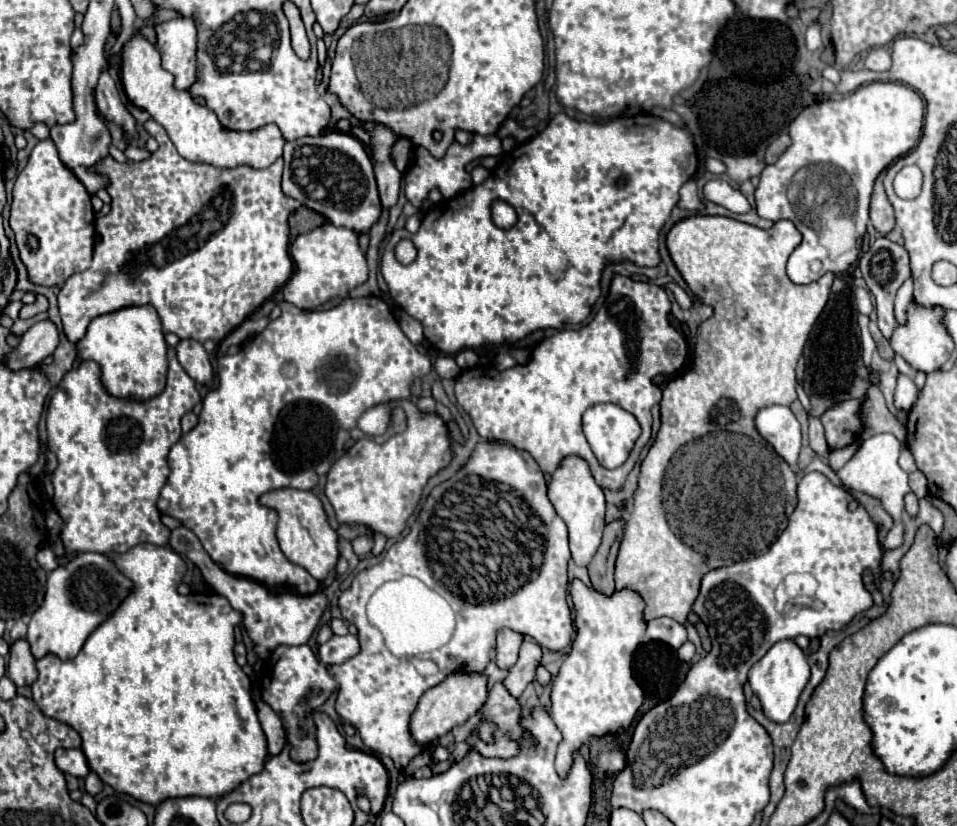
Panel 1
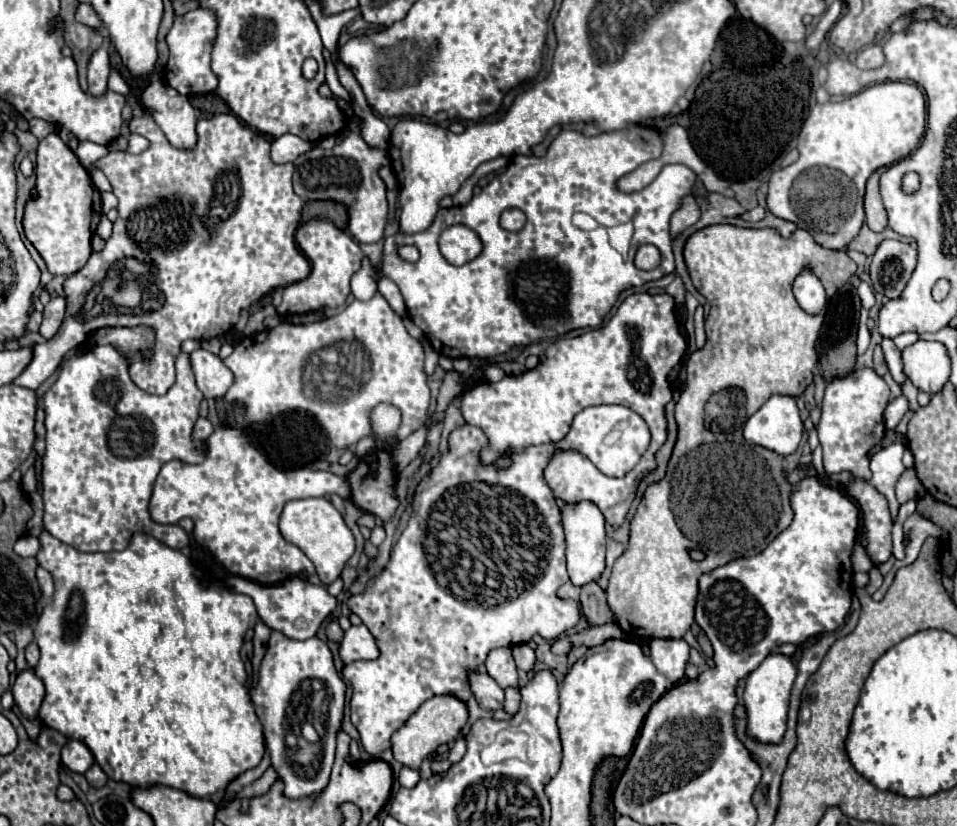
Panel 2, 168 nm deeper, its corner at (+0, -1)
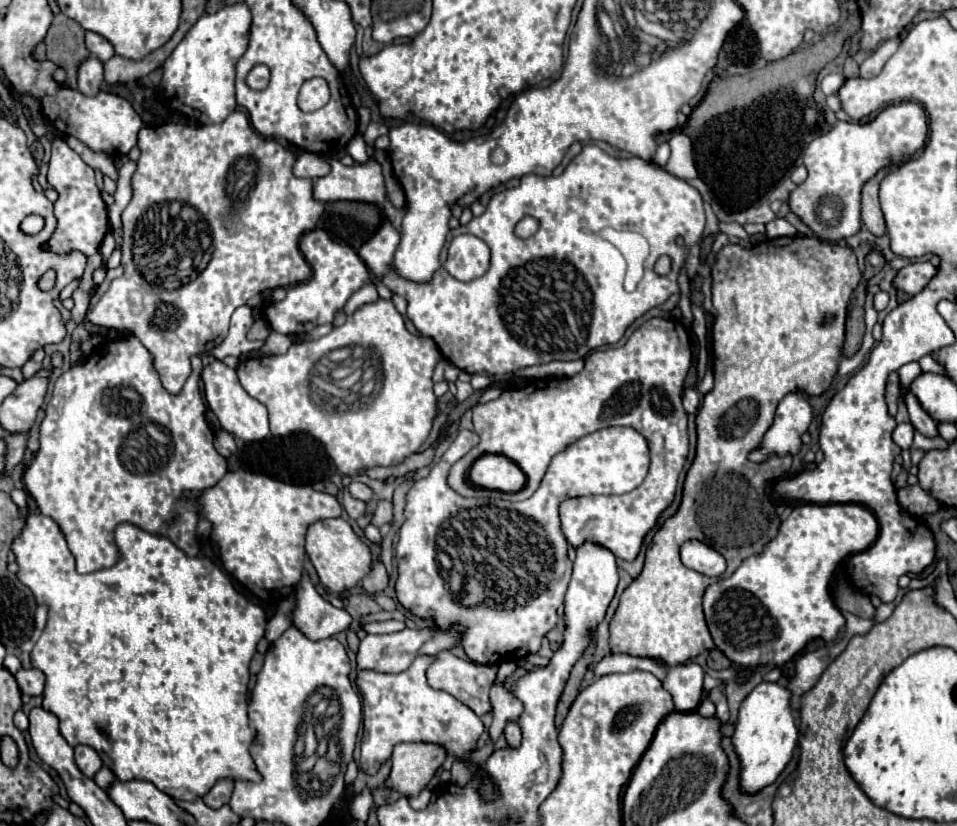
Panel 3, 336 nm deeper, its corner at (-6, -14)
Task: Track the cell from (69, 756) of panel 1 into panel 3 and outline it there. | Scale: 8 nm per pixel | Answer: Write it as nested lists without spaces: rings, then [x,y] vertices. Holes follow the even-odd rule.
[[[76,746],[74,748],[74,760],[80,772],[88,778],[94,778],[94,774],[102,768],[102,760],[90,746]]]

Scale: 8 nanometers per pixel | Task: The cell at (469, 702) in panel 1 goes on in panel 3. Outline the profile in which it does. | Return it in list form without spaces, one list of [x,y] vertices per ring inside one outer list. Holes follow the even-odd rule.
[[[402,742],[392,752],[392,772],[386,786],[396,788],[404,796],[416,796],[444,764],[448,752],[434,742]]]

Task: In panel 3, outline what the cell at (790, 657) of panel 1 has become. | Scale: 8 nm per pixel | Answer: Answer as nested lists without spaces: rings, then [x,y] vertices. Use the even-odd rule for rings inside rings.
[[[760,682],[740,704],[740,716],[732,736],[738,758],[742,760],[742,790],[756,792],[772,784],[786,768],[798,740],[798,730],[790,708],[792,692],[778,682]]]

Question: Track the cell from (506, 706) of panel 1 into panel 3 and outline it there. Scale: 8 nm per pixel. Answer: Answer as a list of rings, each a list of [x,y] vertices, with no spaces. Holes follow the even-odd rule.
[[[444,650],[444,652],[436,654],[436,660],[428,668],[426,676],[428,676],[428,684],[432,688],[444,690],[444,692],[456,696],[460,702],[464,702],[468,708],[472,708],[476,712],[476,716],[484,716],[484,714],[492,712],[488,692],[490,692],[490,686],[494,682],[494,676],[496,676],[496,666],[482,666],[482,664],[466,662],[466,660],[452,656],[448,650]]]

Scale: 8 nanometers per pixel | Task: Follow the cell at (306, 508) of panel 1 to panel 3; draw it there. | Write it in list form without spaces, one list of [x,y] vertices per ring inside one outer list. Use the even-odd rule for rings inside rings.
[[[326,518],[326,520],[312,522],[306,530],[304,548],[320,576],[320,582],[326,588],[330,588],[334,594],[342,594],[352,586],[356,586],[356,582],[362,580],[372,566],[370,548],[354,534],[352,526],[342,518]]]

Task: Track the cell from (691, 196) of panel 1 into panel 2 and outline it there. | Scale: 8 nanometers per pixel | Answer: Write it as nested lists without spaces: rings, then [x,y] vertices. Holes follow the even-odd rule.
[[[690,195],[690,197],[686,197],[682,201],[682,207],[670,219],[670,233],[672,233],[672,237],[678,237],[684,229],[688,229],[692,223],[696,223],[698,217],[700,217],[700,209],[698,209],[694,197]]]

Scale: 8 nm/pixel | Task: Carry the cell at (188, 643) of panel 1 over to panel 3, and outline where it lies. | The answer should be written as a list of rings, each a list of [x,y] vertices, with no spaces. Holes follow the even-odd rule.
[[[28,516],[26,528],[12,544],[12,550],[20,566],[18,570],[20,582],[24,582],[34,592],[38,604],[48,604],[50,608],[48,624],[30,654],[32,666],[40,668],[46,674],[46,688],[42,694],[44,710],[50,710],[58,716],[60,734],[66,738],[70,746],[76,746],[76,744],[92,746],[100,754],[104,766],[108,766],[116,774],[116,778],[122,782],[146,780],[146,782],[152,782],[158,790],[166,792],[168,796],[176,800],[190,800],[190,802],[196,798],[202,798],[222,778],[232,778],[234,782],[238,780],[260,782],[262,774],[258,772],[250,756],[250,746],[256,740],[256,730],[248,722],[248,678],[250,678],[248,666],[256,652],[258,640],[264,636],[264,628],[266,628],[264,610],[248,602],[242,594],[238,594],[232,582],[226,578],[226,574],[208,558],[190,558],[182,550],[178,550],[168,538],[148,534],[132,524],[120,524],[116,528],[116,544],[122,554],[120,560],[112,568],[92,572],[92,574],[76,572],[76,564],[66,546],[64,534],[60,532],[58,524],[48,516]]]

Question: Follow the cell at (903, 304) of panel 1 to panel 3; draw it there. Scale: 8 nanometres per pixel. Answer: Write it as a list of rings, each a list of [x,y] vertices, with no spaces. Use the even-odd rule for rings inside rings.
[[[908,362],[908,364],[904,364],[904,366],[898,370],[898,374],[900,374],[900,380],[902,380],[904,388],[908,388],[908,386],[910,386],[910,382],[912,382],[912,378],[916,378],[920,372],[922,372],[922,368],[920,368],[920,364],[918,364],[918,362]]]

